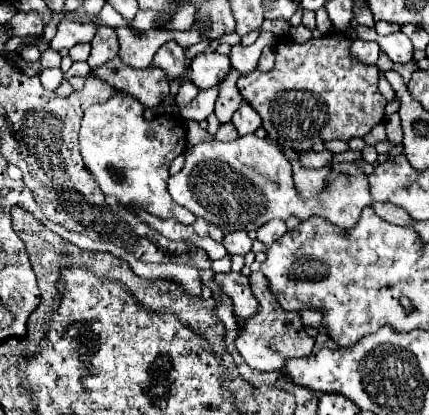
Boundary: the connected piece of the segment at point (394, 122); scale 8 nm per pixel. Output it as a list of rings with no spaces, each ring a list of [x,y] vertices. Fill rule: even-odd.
[[[395,113],[395,115],[389,115],[389,117],[385,119],[385,123],[387,123],[387,139],[389,139],[389,143],[391,143],[393,147],[399,147],[401,141],[403,141],[403,131],[401,131],[399,115],[397,115],[397,113]]]

